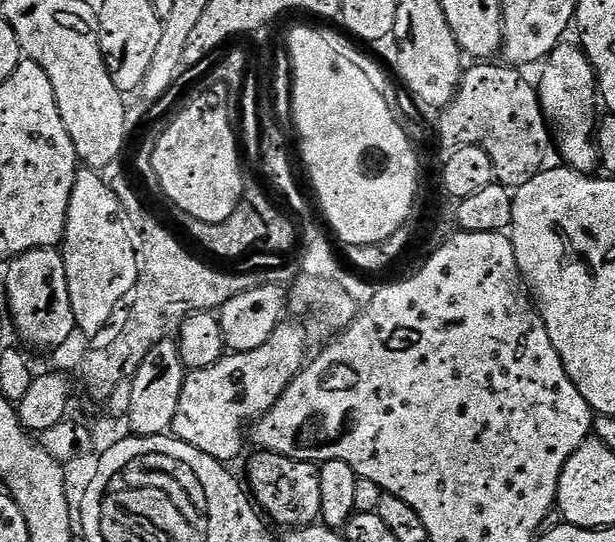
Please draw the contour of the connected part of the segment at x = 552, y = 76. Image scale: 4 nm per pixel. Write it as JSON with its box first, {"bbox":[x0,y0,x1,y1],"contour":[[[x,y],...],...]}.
{"bbox":[536,41,599,173],"contour":[[[563,41],[544,60],[541,71],[541,83],[536,84],[537,96],[541,102],[541,111],[555,136],[555,151],[562,155],[564,162],[574,171],[593,173],[598,170],[599,156],[595,132],[599,126],[599,88],[597,72],[589,64],[580,46],[572,47],[569,41]]]}

